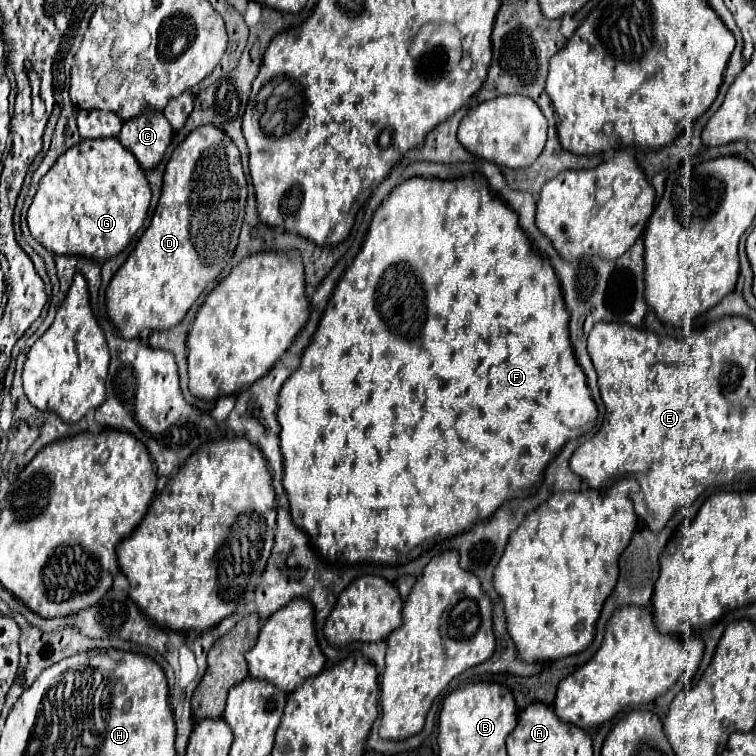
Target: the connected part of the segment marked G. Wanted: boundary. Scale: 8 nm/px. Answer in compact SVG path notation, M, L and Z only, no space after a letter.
M116 138L80 140L42 176L28 208L28 228L54 254L78 254L104 262L128 246L142 226L148 206L148 180L128 148Z

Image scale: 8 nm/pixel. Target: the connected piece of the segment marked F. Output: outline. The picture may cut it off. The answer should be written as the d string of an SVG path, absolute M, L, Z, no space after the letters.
M412 176L408 180L404 180L402 184L398 184L390 196L378 206L378 210L372 216L370 228L366 232L366 238L362 242L360 252L356 254L352 266L346 270L346 274L342 276L342 280L336 284L336 290L332 294L332 298L328 300L326 312L318 324L318 330L314 332L314 338L310 342L310 346L306 348L300 368L284 382L282 390L280 390L280 400L278 400L278 422L280 422L280 452L284 458L284 488L288 494L288 502L290 502L290 514L292 514L292 522L310 538L310 542L318 548L318 552L332 564L336 562L392 562L392 564L406 564L410 560L410 554L416 546L424 544L424 542L436 542L436 540L444 540L450 536L456 536L460 532L466 532L468 528L472 528L474 524L478 524L480 520L490 518L506 500L516 498L516 496L528 496L530 492L534 492L534 488L540 484L542 480L542 472L544 468L550 464L550 460L560 452L560 448L570 440L570 438L578 438L582 434L586 434L588 430L594 428L596 418L598 418L598 408L588 392L586 386L586 376L580 368L580 364L574 358L574 350L568 338L568 310L562 298L562 290L558 284L558 278L554 274L554 268L548 260L548 256L544 252L540 252L530 240L528 236L522 232L520 224L518 224L518 216L516 212L508 210L504 206L504 202L496 196L490 194L490 188L486 184L484 178L480 176L464 176L464 178L456 178L456 180L438 180L438 178L422 178L422 176Z

